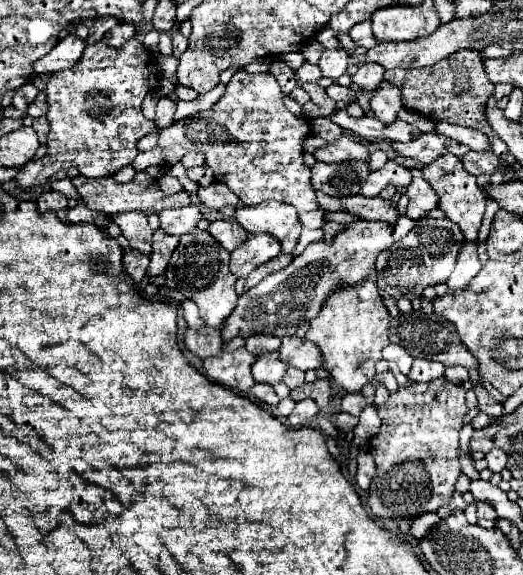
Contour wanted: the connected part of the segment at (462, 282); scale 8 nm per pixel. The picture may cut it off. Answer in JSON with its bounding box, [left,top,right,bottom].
[446,243,482,291]

